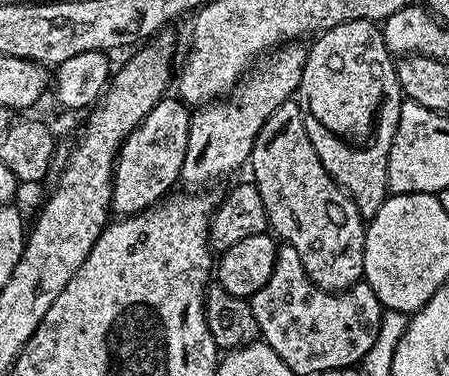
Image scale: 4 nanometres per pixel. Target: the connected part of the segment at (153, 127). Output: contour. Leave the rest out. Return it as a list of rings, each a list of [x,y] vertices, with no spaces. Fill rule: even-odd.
[[[165,98],[152,107],[150,114],[139,126],[124,139],[124,145],[116,156],[116,168],[112,172],[112,206],[111,211],[117,217],[133,216],[135,212],[144,212],[148,208],[159,205],[177,187],[182,158],[186,158],[186,138],[190,138],[190,122],[192,112],[179,99]]]

